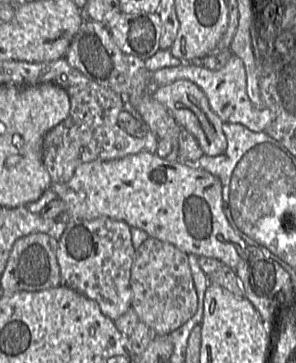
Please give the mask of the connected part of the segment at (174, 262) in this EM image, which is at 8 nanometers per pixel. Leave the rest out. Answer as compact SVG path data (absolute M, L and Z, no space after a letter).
M149 237L136 249L130 286L131 308L138 315L139 322L146 324L154 335L169 335L195 315L198 309L198 295L188 254L168 242Z

